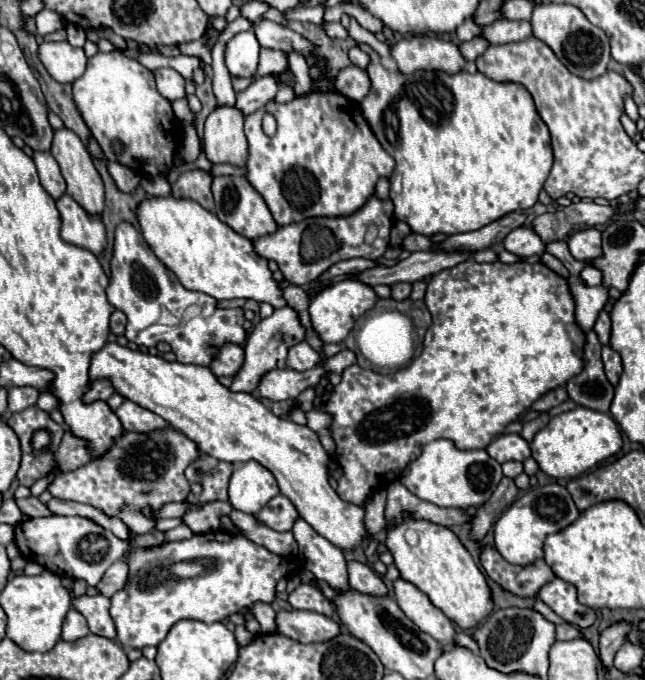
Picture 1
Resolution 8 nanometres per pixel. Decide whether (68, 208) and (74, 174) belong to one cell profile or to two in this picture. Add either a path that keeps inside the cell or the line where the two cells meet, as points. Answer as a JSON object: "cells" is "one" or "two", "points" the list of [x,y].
{"cells":"two","points":[[66,193],[87,214],[101,218]]}

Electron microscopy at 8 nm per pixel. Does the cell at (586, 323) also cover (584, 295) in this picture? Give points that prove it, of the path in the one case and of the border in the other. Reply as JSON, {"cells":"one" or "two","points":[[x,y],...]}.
{"cells":"one","points":[[580,309]]}

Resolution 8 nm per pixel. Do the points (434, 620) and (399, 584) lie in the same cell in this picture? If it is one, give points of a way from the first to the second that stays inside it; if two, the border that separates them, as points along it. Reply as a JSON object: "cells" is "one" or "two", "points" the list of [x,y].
{"cells":"one","points":[[410,605]]}

